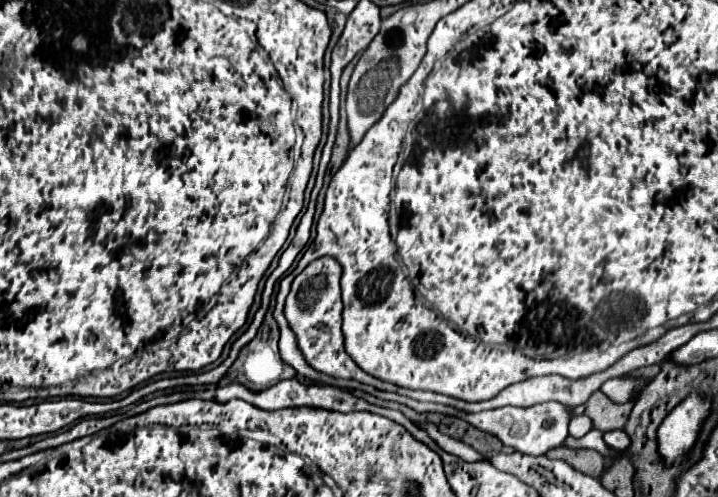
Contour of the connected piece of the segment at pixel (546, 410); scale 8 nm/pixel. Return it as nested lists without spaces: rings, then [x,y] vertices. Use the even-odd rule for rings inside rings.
[[[371,388],[369,394],[377,396],[377,398],[383,398],[383,400],[393,400],[393,402],[401,402],[417,412],[441,412],[441,414],[447,414],[447,416],[459,416],[463,420],[467,420],[469,424],[473,424],[475,428],[479,430],[485,430],[489,434],[497,434],[499,440],[505,444],[505,446],[511,446],[523,454],[533,454],[533,456],[539,456],[539,454],[545,454],[547,450],[551,448],[557,448],[565,442],[565,438],[569,436],[567,432],[567,426],[569,426],[569,420],[573,418],[573,408],[569,406],[563,406],[559,402],[545,402],[545,404],[535,404],[535,406],[529,406],[529,408],[515,408],[515,406],[505,406],[505,408],[495,408],[495,410],[485,410],[485,412],[479,412],[479,414],[469,414],[469,412],[461,412],[457,408],[451,408],[451,406],[443,406],[443,404],[429,404],[429,402],[417,402],[417,400],[411,400],[407,396],[399,396],[399,394],[389,394],[389,392],[381,392],[377,388]]]

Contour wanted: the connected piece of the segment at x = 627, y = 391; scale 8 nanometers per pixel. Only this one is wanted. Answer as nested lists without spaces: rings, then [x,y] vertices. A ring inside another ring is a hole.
[[[621,376],[621,378],[615,378],[611,382],[605,382],[601,392],[605,392],[613,402],[627,402],[631,400],[637,392],[641,392],[641,388],[645,386],[643,380],[637,380],[637,378],[629,378],[629,376]]]

